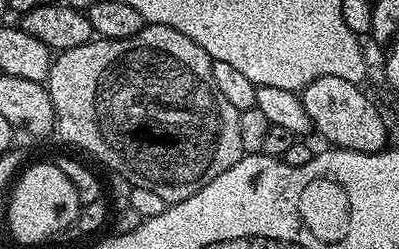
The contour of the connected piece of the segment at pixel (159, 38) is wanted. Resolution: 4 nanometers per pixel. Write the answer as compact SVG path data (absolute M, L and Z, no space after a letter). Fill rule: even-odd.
M144 24L143 29L129 39L92 39L86 41L81 47L69 47L52 60L51 70L45 82L49 95L53 99L55 129L69 144L84 149L88 153L86 154L88 158L96 157L105 168L112 169L119 177L124 177L129 183L128 186L145 187L161 195L161 199L169 203L189 199L189 195L201 191L205 183L217 179L221 171L229 171L229 167L233 167L233 163L237 163L245 155L241 147L241 134L237 127L239 110L233 107L233 103L229 103L229 99L225 99L225 95L221 95L221 91L217 91L217 83L213 83L211 63L211 56L201 47L197 47L197 43L189 39L189 35L181 35L181 31L173 31L173 27L164 25Z

